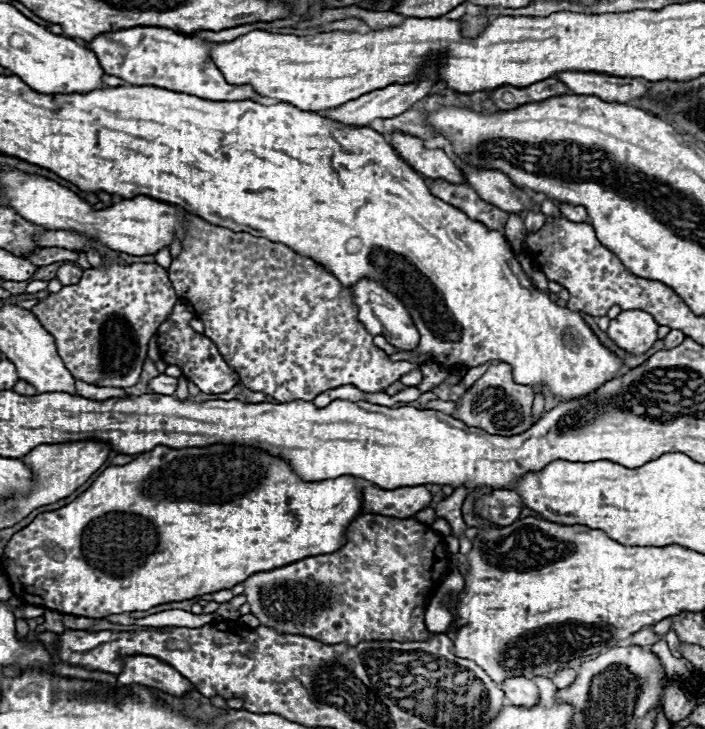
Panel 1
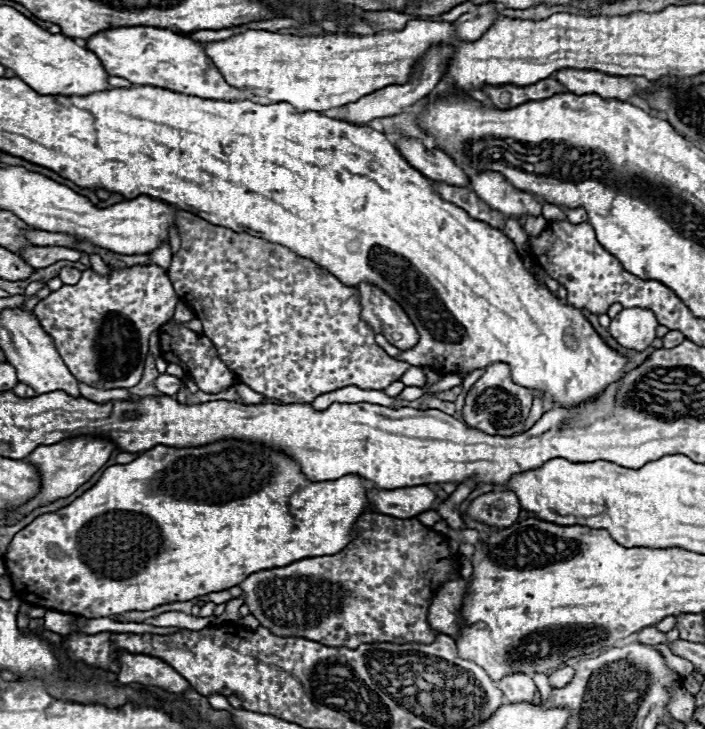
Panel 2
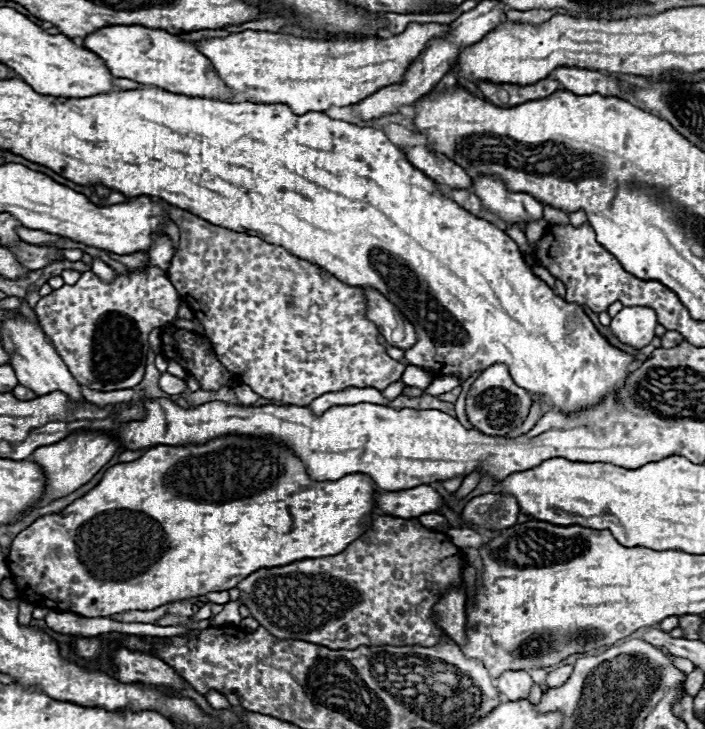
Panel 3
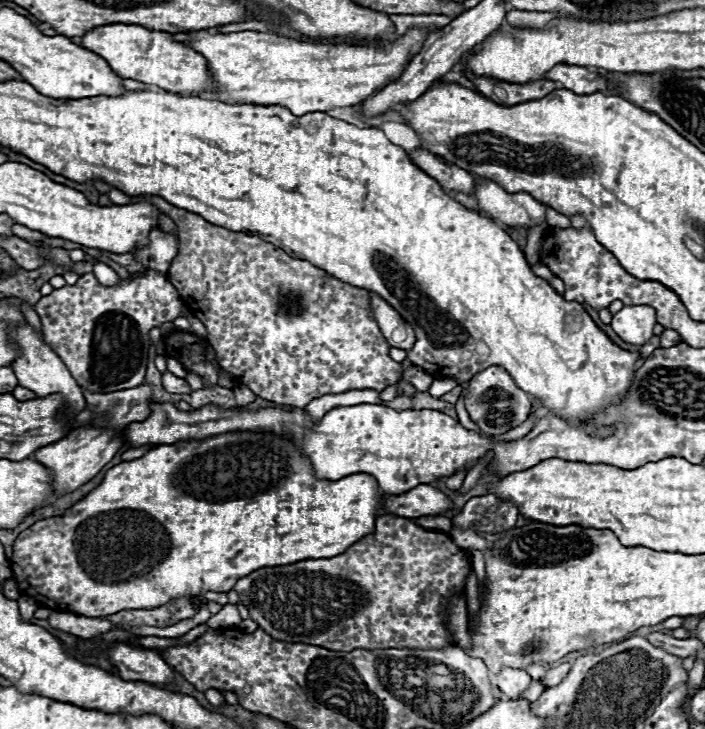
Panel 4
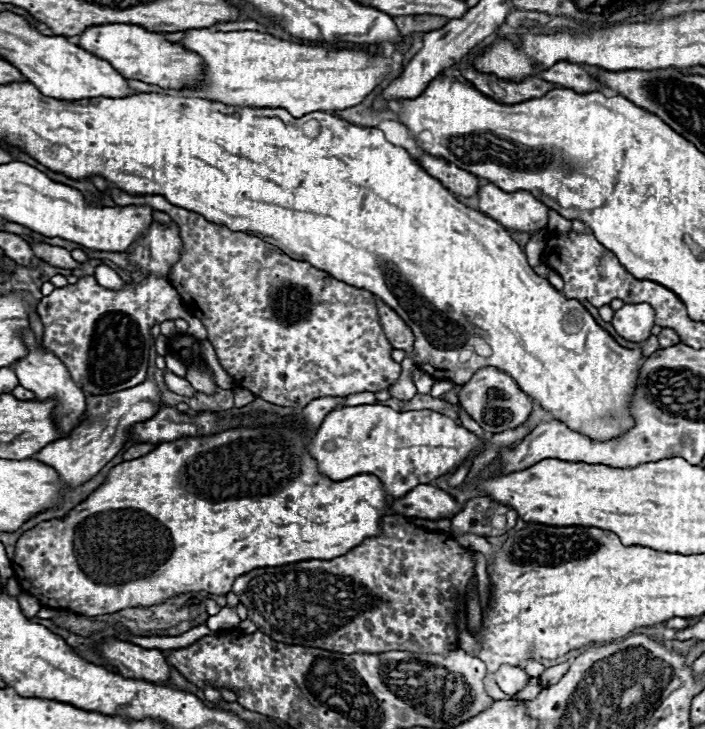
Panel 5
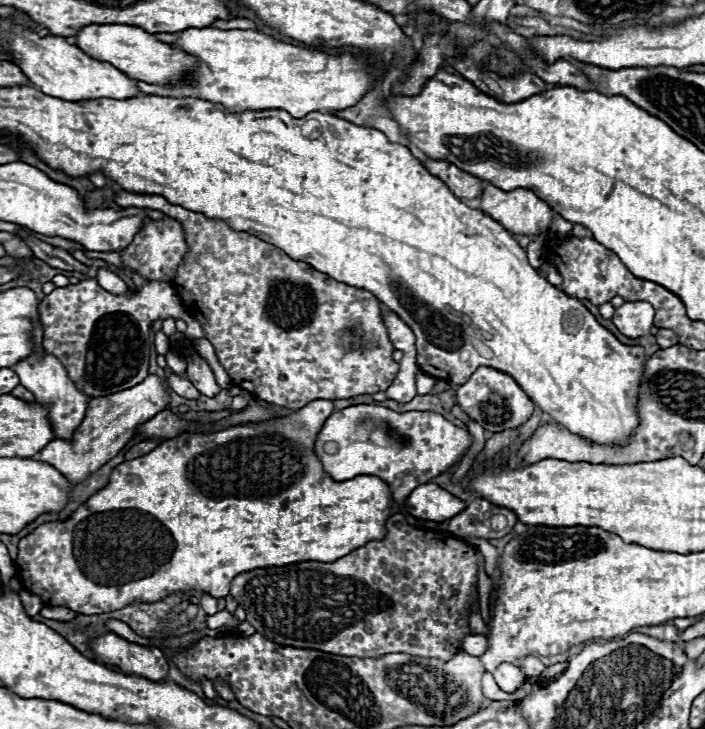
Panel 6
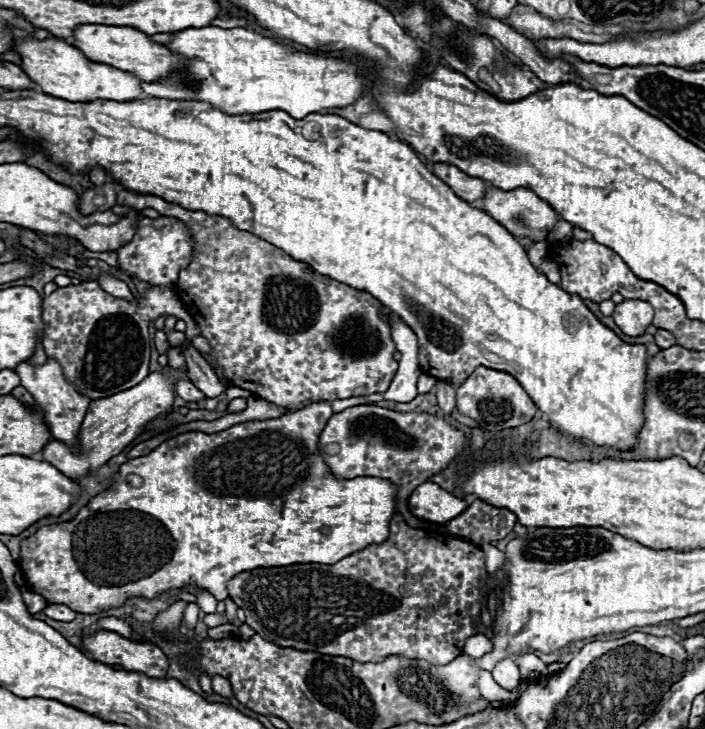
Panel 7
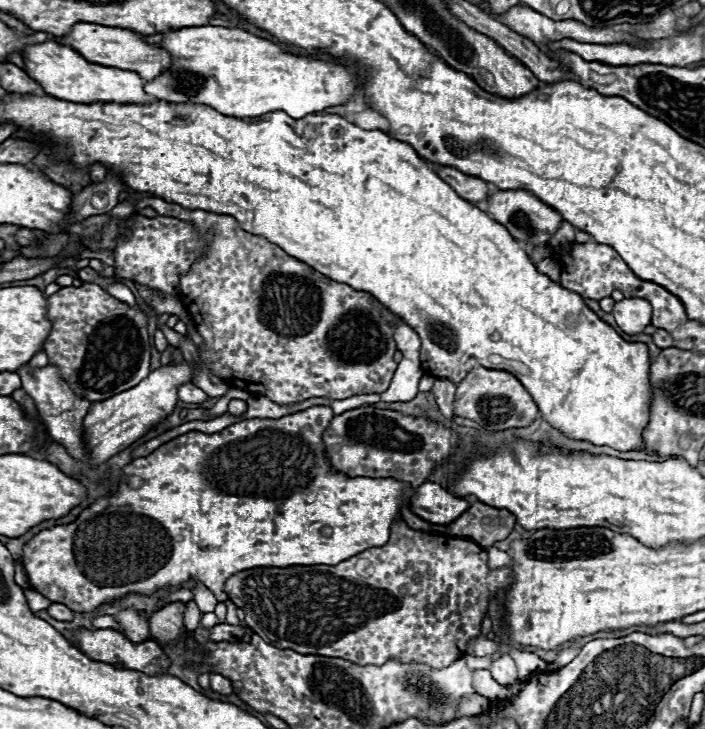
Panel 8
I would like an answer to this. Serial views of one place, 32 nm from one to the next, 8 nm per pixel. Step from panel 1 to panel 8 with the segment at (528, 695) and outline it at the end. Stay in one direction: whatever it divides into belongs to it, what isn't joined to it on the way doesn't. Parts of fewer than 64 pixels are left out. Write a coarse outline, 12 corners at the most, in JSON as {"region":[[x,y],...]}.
{"region":[[510,656],[494,660],[490,672],[502,686],[518,682],[518,670]]}

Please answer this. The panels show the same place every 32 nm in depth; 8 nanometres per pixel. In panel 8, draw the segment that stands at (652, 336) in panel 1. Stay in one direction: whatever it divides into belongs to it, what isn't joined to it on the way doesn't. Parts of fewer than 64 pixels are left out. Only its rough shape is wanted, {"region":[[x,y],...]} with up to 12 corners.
{"region":[[624,298],[612,310],[626,334],[642,334],[652,322],[644,298]]}

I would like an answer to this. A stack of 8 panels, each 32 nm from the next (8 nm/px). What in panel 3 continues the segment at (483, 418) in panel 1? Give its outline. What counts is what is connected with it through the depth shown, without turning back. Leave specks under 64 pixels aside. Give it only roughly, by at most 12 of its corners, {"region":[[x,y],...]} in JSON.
{"region":[[504,364],[488,366],[466,396],[484,434],[520,428],[532,394]]}

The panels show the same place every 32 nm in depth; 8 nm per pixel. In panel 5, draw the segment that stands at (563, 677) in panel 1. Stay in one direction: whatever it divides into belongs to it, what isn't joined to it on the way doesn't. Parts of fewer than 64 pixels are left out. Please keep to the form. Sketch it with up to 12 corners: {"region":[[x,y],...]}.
{"region":[[568,662],[552,666],[540,676],[544,686],[552,686],[568,672]]}

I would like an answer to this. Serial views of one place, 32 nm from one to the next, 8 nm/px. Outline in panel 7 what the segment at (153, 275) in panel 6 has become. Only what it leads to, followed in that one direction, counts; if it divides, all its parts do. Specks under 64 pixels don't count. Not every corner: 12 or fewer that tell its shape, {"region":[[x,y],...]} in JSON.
{"region":[[170,216],[140,218],[118,252],[120,270],[176,288],[188,266],[188,228]]}

